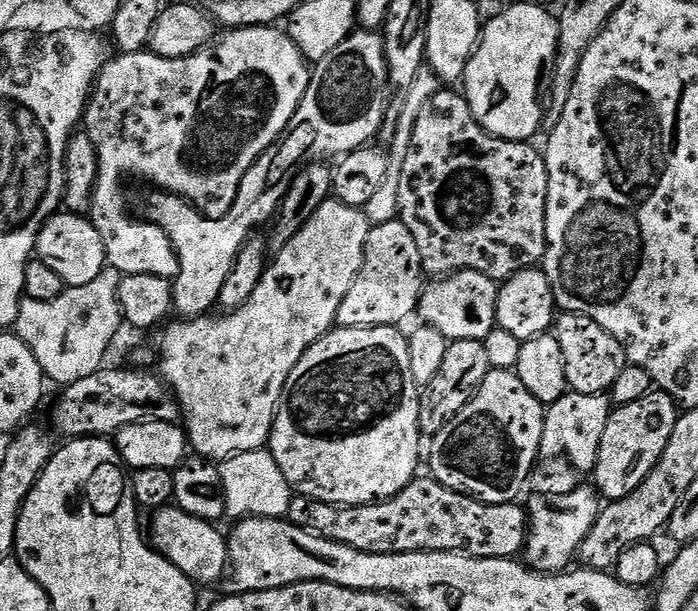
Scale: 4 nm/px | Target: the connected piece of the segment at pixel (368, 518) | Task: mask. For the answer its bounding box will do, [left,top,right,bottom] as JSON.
[287,478,528,560]

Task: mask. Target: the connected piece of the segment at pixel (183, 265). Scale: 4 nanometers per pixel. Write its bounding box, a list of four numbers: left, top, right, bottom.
[139,30,394,318]

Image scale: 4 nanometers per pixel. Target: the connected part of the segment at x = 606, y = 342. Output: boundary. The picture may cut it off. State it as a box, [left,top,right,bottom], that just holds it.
[554,311,629,395]

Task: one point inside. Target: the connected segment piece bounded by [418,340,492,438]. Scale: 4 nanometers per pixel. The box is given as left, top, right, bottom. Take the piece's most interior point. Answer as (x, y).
(464, 369)

